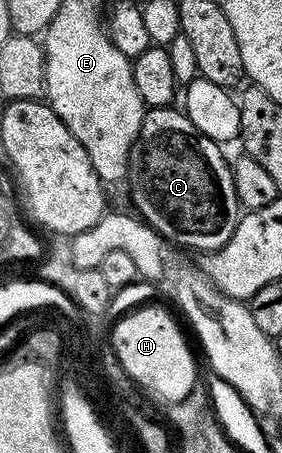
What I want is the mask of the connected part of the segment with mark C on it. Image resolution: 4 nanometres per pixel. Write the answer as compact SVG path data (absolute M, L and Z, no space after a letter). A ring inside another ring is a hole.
M176 107L149 108L145 113L139 134L133 143L131 167L127 185L133 191L136 213L150 224L166 241L174 240L185 248L198 248L198 253L208 254L219 250L229 241L239 219L239 205L230 161L225 160L222 145L203 134Z

